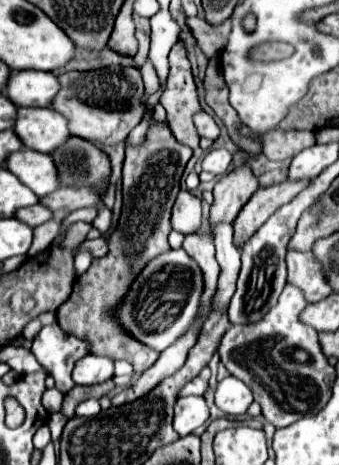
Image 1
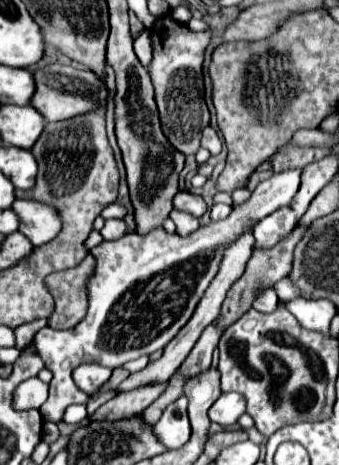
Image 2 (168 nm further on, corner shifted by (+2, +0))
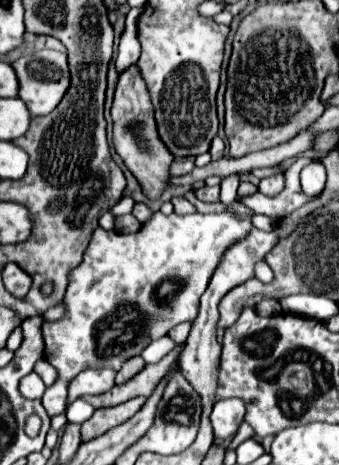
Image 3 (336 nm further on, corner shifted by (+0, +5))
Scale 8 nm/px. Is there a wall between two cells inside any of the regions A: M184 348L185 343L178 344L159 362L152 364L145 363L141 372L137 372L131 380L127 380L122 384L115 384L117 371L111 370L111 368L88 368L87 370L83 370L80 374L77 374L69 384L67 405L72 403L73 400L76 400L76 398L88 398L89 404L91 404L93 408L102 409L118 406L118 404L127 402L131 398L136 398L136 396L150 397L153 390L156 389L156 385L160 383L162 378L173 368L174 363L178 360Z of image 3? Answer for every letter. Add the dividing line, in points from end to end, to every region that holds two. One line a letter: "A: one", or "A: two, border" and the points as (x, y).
A: two, border (115, 384), (103, 393), (91, 394), (87, 397)

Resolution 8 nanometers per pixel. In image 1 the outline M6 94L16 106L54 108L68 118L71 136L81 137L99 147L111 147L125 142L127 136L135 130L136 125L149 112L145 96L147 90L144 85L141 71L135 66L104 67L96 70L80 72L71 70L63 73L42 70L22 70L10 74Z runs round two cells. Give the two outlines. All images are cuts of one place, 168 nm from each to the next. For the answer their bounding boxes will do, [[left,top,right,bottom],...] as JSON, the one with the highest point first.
[[51,65,149,147],[6,70,61,107]]

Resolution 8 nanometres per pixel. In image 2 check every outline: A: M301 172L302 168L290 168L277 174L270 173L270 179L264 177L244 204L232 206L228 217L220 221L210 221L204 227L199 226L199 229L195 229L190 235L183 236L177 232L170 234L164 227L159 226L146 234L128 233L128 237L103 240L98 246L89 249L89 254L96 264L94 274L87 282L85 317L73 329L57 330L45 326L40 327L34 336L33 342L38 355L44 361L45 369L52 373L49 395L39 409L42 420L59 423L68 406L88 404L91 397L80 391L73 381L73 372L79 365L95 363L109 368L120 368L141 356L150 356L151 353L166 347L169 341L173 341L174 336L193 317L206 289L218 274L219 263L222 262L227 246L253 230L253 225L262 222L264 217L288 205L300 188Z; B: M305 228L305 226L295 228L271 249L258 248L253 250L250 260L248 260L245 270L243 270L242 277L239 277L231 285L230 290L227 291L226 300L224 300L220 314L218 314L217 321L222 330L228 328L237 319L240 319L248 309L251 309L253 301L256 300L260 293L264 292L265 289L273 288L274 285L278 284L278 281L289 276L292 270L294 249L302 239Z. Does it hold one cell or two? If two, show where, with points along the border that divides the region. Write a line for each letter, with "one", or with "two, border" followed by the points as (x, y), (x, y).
A: one
B: one

